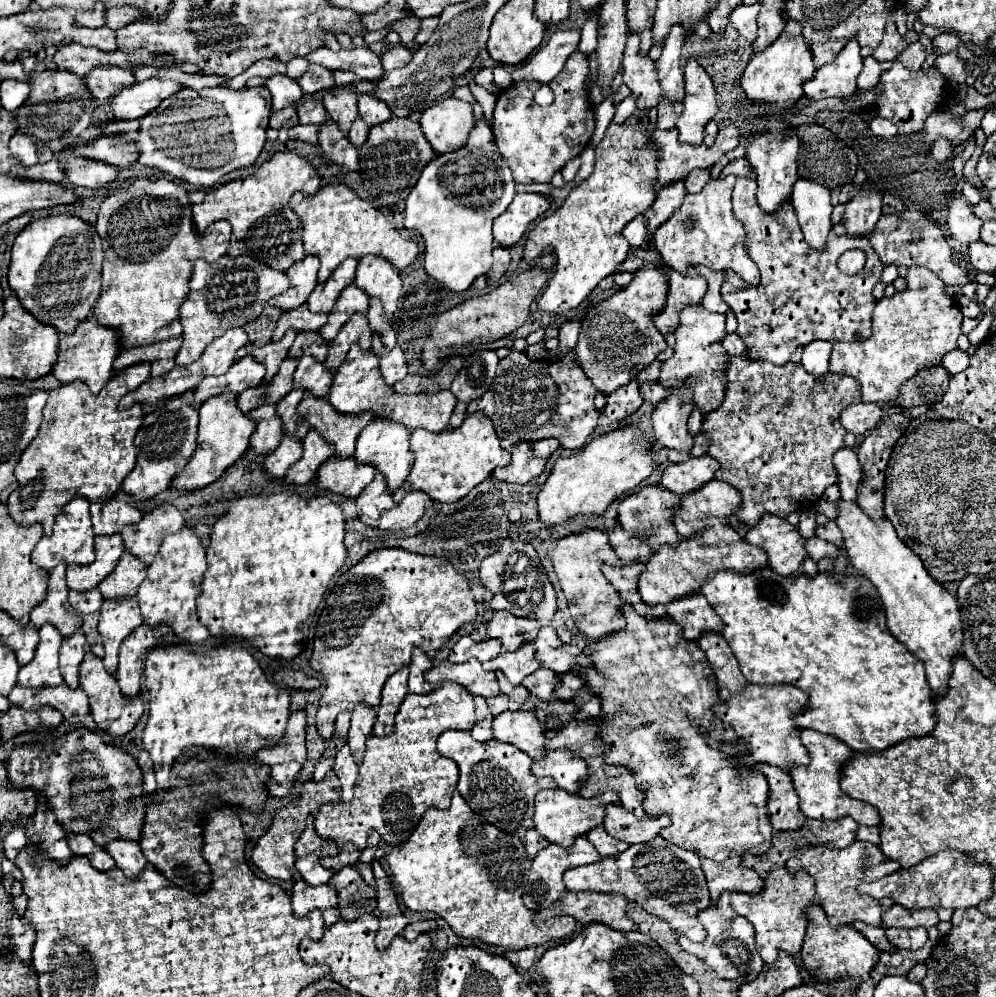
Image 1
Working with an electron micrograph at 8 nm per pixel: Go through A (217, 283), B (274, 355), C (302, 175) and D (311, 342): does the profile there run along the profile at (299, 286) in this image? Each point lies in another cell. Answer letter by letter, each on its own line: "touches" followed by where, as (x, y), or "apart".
A: touches (284, 290)
B: apart
C: touches (295, 261)
D: apart

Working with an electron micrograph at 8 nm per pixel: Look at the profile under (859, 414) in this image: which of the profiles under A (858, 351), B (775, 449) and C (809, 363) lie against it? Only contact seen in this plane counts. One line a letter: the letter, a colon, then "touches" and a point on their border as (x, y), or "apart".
A: touches (873, 402)
B: touches (842, 410)
C: apart

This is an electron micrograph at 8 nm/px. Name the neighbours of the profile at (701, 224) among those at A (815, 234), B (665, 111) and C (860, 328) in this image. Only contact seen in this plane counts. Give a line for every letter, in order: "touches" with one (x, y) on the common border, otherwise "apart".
A: apart
B: apart
C: touches (751, 260)

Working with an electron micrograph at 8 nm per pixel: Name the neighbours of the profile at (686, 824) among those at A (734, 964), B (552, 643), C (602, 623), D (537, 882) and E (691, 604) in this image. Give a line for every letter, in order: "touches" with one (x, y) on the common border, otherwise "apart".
A: touches (719, 895)
B: touches (585, 658)
C: touches (616, 630)
D: apart
E: touches (681, 628)

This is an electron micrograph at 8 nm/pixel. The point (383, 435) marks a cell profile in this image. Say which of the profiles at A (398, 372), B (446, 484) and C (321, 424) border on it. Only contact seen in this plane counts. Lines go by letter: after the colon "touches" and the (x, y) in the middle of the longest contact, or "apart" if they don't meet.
A: apart
B: touches (411, 465)
C: touches (359, 433)

